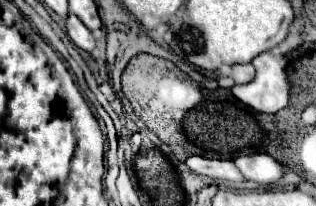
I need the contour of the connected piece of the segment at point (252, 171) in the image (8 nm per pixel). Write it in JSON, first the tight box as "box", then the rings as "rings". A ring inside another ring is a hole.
{"box":[234,153,284,185],"rings":[[[266,153],[238,157],[238,159],[234,159],[234,165],[240,169],[244,179],[256,181],[256,183],[262,183],[262,185],[276,183],[284,175],[282,165]]]}

